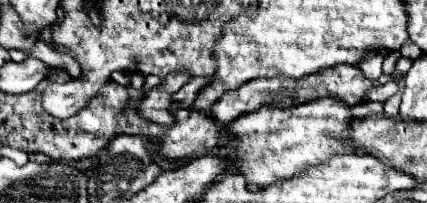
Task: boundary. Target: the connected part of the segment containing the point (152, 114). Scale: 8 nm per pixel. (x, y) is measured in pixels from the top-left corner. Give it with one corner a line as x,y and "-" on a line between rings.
174,72
168,74
156,88
152,88
150,92
144,94
144,98
138,104
138,114
154,124
160,126
172,126
174,124
174,116
168,112
170,104
172,104
172,94
178,92
186,82
190,80
190,76
186,72

